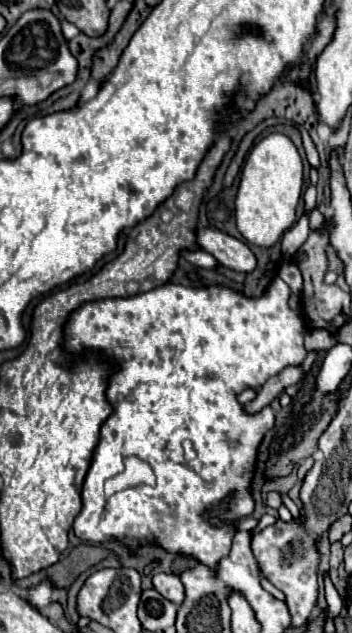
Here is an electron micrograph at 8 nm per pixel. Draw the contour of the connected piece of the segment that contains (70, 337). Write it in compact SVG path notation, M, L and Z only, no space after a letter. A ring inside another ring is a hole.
M274 278L270 282L270 286L264 290L264 294L260 298L252 298L252 296L246 296L244 292L238 292L230 286L222 286L222 284L214 284L214 286L200 286L200 288L192 288L192 286L180 286L180 284L166 284L166 286L160 286L160 288L154 288L150 292L144 292L144 294L136 294L136 296L130 296L130 298L106 298L106 300L98 300L98 302L88 302L84 304L82 308L74 310L72 316L70 316L70 322L66 326L66 350L72 352L72 354L78 354L82 350L100 350L102 352L102 358L112 358L118 366L116 374L112 374L110 378L110 384L108 384L108 390L106 390L106 398L108 402L112 404L114 412L112 416L104 422L102 430L100 430L100 442L94 450L94 458L92 458L92 464L90 464L90 470L86 474L86 480L84 480L84 488L82 488L82 510L80 514L76 516L74 524L72 524L72 530L74 534L82 540L82 542L112 542L112 540L132 540L132 542L124 542L130 550L130 554L136 554L138 548L142 544L154 544L154 546L160 546L164 548L166 552L176 552L176 554L184 554L184 556L192 556L194 560L210 566L212 570L216 570L218 562L230 554L230 544L232 544L232 538L236 534L236 520L238 518L244 518L248 514L254 512L254 498L250 494L250 484L252 484L252 478L254 478L254 468L256 468L256 462L258 462L258 448L262 444L262 438L264 438L264 432L270 430L274 426L274 410L270 406L266 406L266 410L260 410L256 414L248 414L242 410L242 404L236 400L236 396L246 390L246 388L260 388L268 378L276 376L278 372L282 372L286 366L292 366L292 364L300 364L306 356L306 348L304 348L304 334L306 334L306 320L302 318L302 312L300 310L292 310L288 306L288 298L290 298L290 288L288 284L282 280L282 278ZM126 456L138 456L140 460L146 460L154 474L158 476L158 482L156 486L146 486L144 490L138 492L140 498L134 498L134 504L130 504L130 510L114 510L114 512L108 512L108 504L112 506L118 506L118 502L122 498L116 500L114 496L114 502L112 500L106 500L104 498L104 482L116 474L120 474L124 470L124 458ZM232 494L232 500L224 506L222 500L226 496ZM204 510L210 510L214 518L222 520L222 526L212 526L206 518L204 518Z

